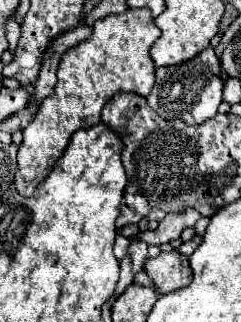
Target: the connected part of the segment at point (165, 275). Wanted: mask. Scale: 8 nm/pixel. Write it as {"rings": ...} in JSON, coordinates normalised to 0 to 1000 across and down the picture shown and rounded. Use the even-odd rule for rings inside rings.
{"rings":[[[672,780],[656,798],[614,804],[598,823],[631,891],[656,916],[763,898],[797,873],[797,835],[780,798],[755,798],[739,780]]]}

